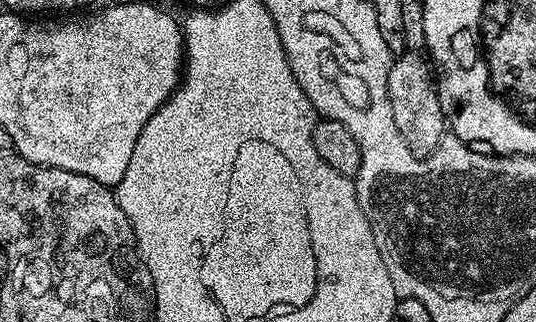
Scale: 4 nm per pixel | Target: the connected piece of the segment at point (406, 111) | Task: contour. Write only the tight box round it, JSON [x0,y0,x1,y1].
[388,51,446,155]

